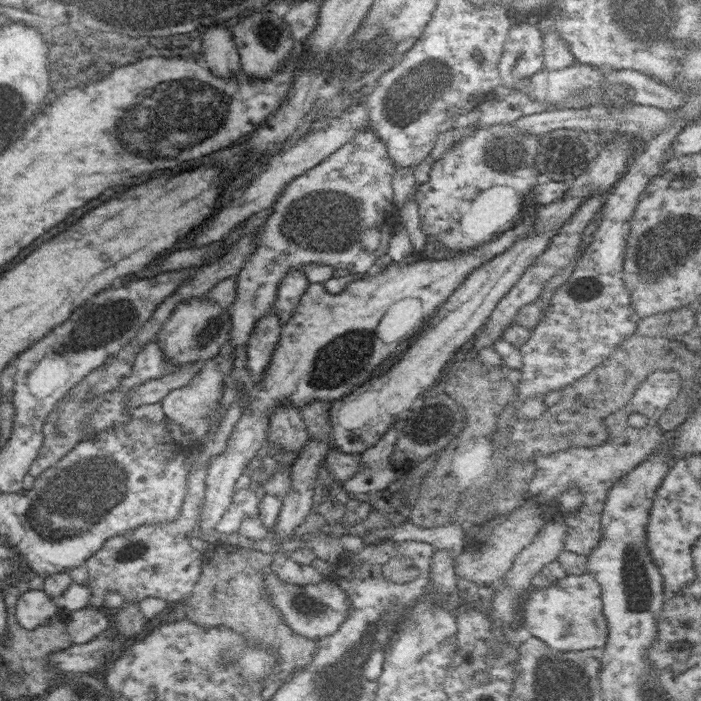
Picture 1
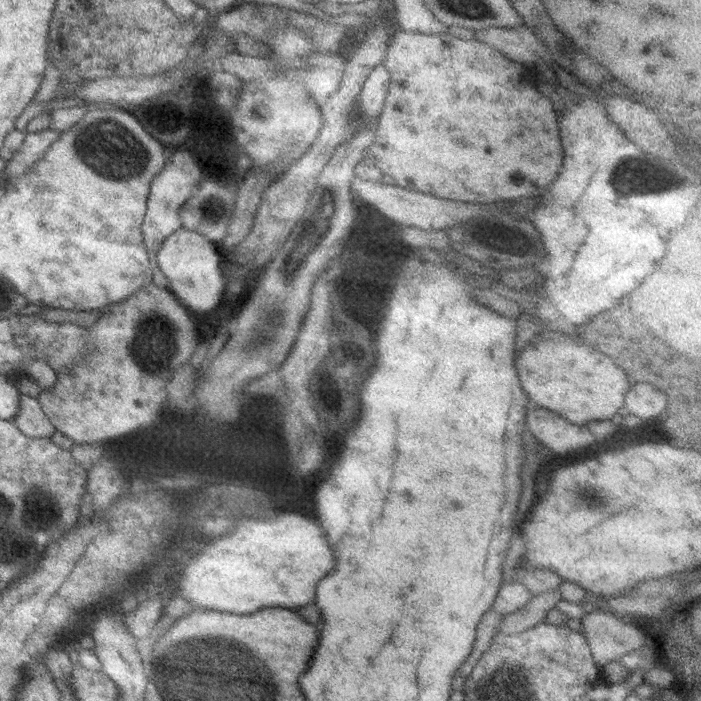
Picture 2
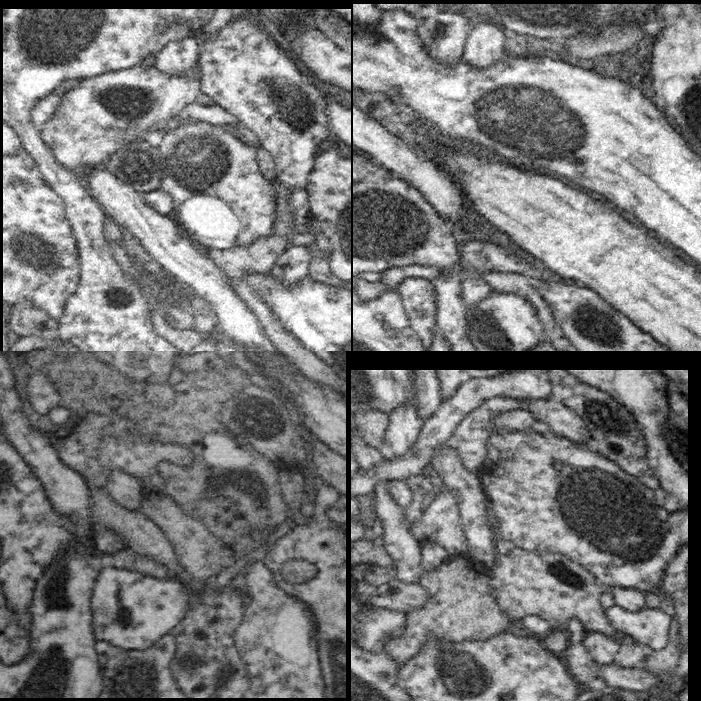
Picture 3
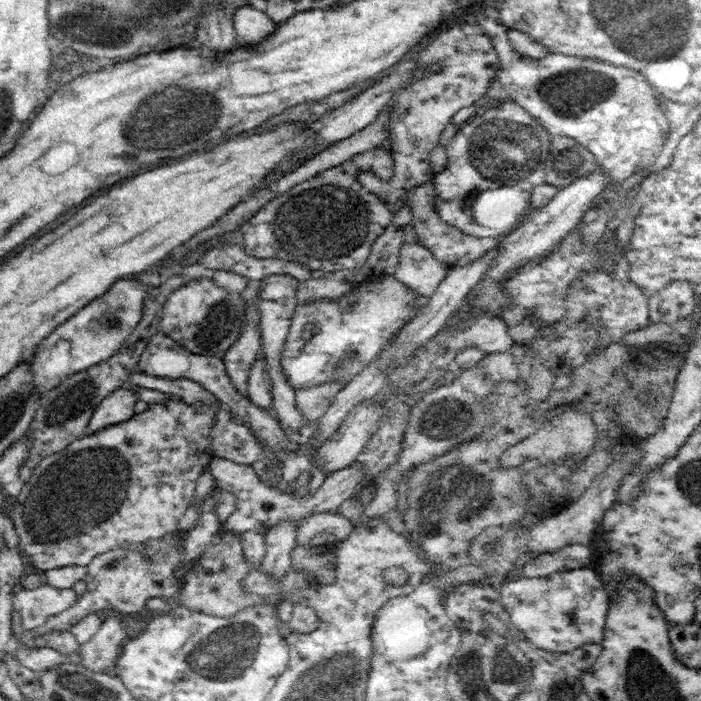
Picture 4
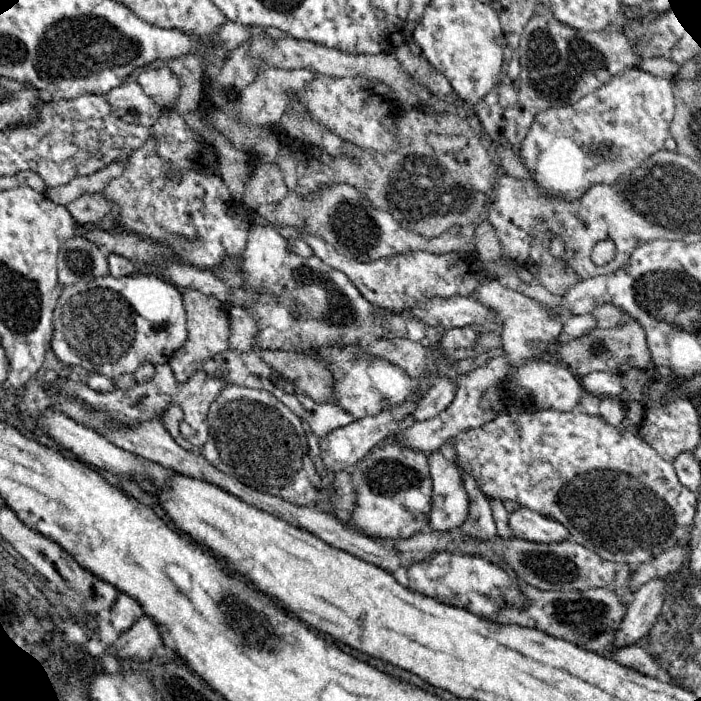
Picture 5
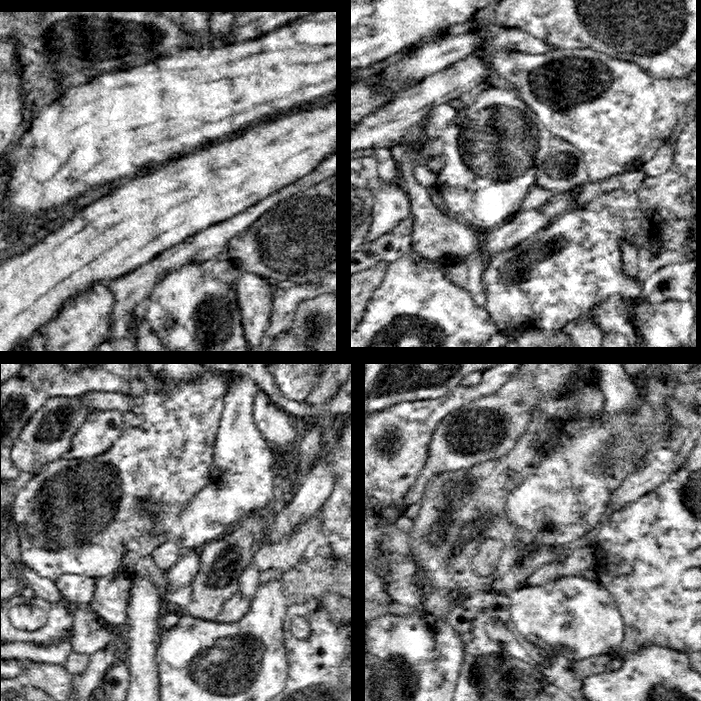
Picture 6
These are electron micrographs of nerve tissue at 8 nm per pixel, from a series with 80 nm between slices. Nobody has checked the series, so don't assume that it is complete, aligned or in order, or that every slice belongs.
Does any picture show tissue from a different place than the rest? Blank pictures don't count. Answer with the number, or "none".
2

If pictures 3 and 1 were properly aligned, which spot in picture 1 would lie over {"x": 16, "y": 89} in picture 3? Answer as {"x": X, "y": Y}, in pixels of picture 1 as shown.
{"x": 687, "y": 81}

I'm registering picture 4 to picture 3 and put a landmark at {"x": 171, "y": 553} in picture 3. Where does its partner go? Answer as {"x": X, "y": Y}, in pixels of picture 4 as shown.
{"x": 524, "y": 556}

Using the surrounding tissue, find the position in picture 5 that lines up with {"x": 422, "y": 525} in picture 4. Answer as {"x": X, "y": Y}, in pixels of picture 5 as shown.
{"x": 462, "y": 198}

